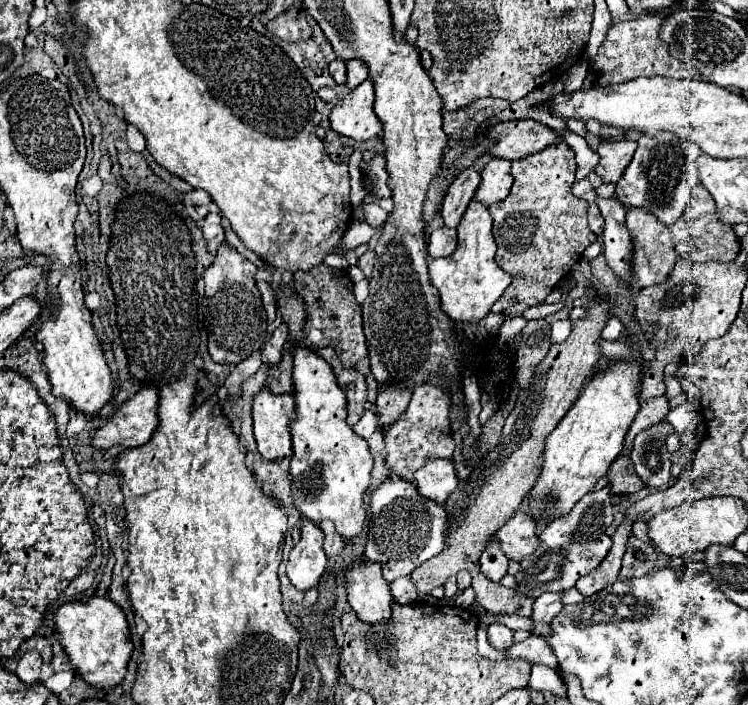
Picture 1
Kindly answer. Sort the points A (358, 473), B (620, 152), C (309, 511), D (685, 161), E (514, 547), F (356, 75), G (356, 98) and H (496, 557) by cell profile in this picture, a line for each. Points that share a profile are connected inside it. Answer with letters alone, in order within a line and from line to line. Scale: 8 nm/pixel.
A C
B
D
E
F
G
H

